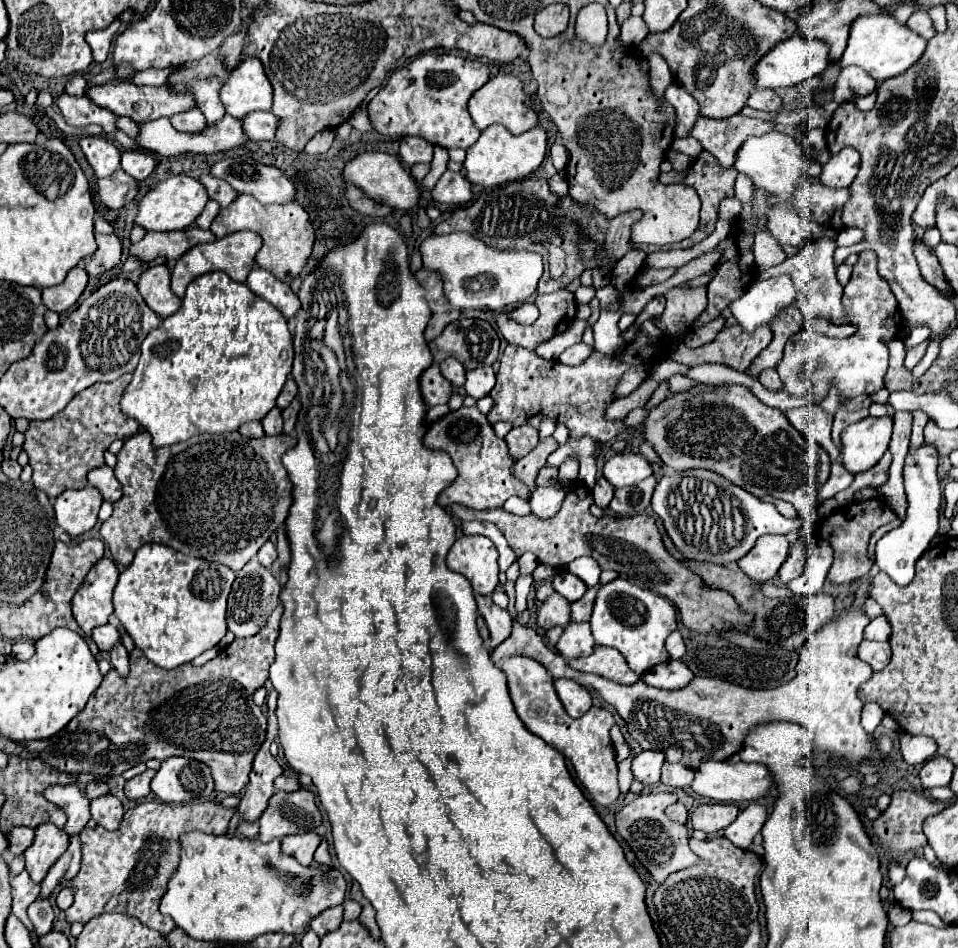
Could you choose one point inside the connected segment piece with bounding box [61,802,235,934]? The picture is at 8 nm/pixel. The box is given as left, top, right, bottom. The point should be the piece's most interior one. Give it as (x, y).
(126, 870)

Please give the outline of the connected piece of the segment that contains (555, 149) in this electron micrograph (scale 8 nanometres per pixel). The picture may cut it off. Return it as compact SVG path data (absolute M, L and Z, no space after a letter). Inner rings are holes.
M553 144L553 146L551 146L551 158L553 158L553 166L555 166L557 170L563 170L563 168L567 166L569 154L567 154L565 146L561 146L561 144Z

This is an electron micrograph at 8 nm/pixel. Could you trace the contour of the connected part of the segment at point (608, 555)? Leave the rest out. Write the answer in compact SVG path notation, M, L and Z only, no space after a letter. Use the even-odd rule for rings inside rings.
M573 482L571 488L567 490L567 496L559 512L545 520L541 520L533 512L527 516L515 516L511 512L505 512L503 508L479 512L479 510L461 510L459 504L451 504L449 510L461 522L487 520L495 524L501 530L501 534L507 538L517 558L523 552L533 552L541 564L561 568L579 556L591 556L597 560L597 564L603 570L609 568L615 572L625 572L631 578L639 580L639 584L643 584L645 588L673 602L673 606L677 608L681 616L683 626L689 630L703 632L703 634L715 634L719 630L731 630L733 624L751 622L751 616L739 612L737 602L733 600L729 592L719 590L719 588L709 588L703 582L703 578L699 578L695 572L685 568L665 550L657 524L651 516L639 514L631 518L611 518L611 516L595 518L589 512L591 504L593 504L591 490L585 484ZM553 562L567 562L567 564L553 564Z

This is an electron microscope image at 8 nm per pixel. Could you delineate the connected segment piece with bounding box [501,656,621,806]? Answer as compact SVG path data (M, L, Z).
M511 656L503 660L501 670L507 676L507 686L511 690L511 700L517 710L517 716L523 720L527 730L541 736L547 744L555 746L559 752L565 754L565 758L573 762L577 778L589 790L591 798L597 804L611 806L621 794L617 786L617 762L615 762L613 742L609 738L609 730L615 724L613 714L601 708L601 710L589 710L577 720L571 718L565 712L561 700L557 698L551 674L541 662L533 658Z

